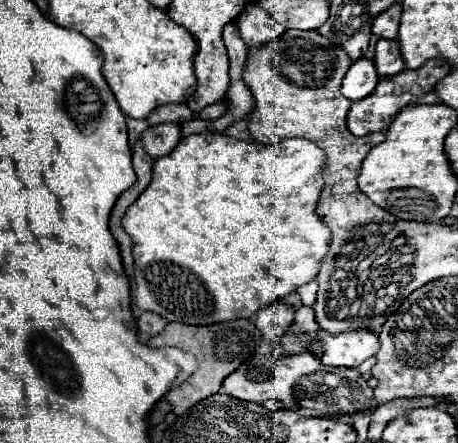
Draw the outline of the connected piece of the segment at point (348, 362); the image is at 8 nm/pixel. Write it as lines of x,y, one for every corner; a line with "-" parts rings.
348,331
340,335
324,333
324,353
320,361
330,367
360,367
368,357
376,355
380,349
380,341
372,331

